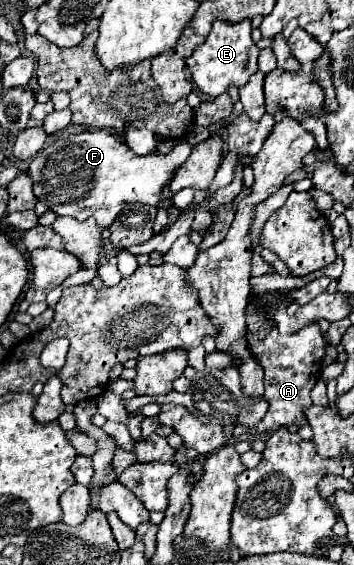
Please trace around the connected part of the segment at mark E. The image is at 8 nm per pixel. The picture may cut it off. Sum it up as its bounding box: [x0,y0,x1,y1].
[187,20,259,96]

